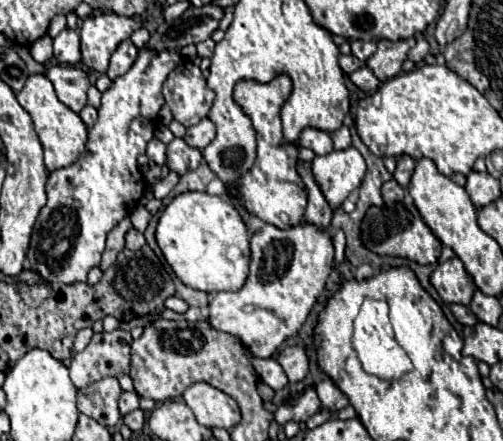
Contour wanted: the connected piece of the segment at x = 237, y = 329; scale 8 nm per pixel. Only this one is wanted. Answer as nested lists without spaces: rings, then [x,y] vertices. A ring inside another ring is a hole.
[[[302,222],[294,228],[272,228],[270,224],[264,224],[258,232],[252,234],[250,240],[252,250],[252,262],[250,262],[250,276],[246,284],[236,292],[218,292],[210,302],[210,322],[216,330],[228,332],[234,336],[240,336],[246,348],[256,358],[270,358],[280,348],[280,344],[296,336],[302,324],[306,322],[316,298],[322,294],[326,278],[332,272],[334,264],[334,244],[332,236],[326,228],[318,228],[316,224]]]

